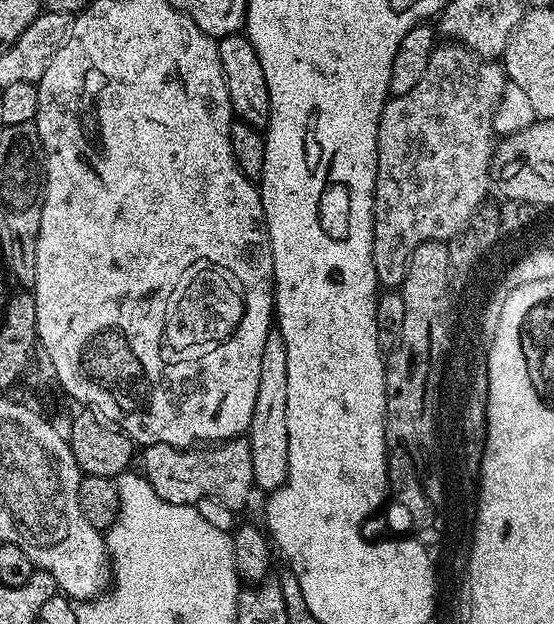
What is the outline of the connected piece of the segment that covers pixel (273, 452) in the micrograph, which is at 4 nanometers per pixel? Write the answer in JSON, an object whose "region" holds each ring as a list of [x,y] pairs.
{"region":[[[277,332],[268,334],[261,351],[261,376],[257,379],[257,402],[253,404],[253,420],[246,432],[246,440],[253,452],[253,480],[261,491],[279,489],[287,480],[289,470],[289,360],[287,345]]]}

